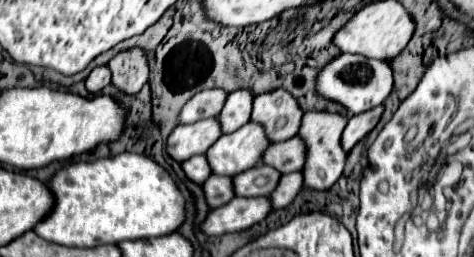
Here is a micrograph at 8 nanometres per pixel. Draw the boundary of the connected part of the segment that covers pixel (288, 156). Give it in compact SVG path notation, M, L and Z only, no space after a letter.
M293 136L285 142L271 144L263 164L271 164L271 166L279 168L279 172L287 174L287 172L297 172L299 168L303 170L305 158L307 158L307 146L305 146L303 138Z

